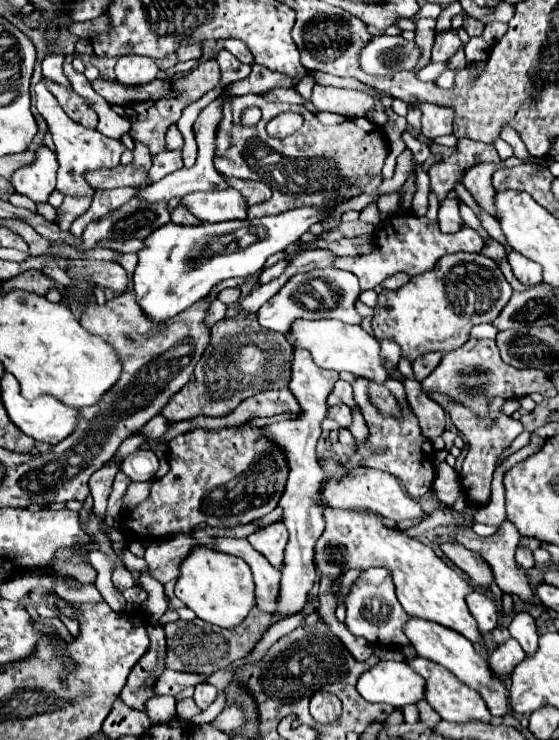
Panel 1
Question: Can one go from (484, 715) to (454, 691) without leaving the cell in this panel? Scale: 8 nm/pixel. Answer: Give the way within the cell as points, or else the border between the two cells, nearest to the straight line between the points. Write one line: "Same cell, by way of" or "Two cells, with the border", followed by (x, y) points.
Same cell, by way of (467, 708)

